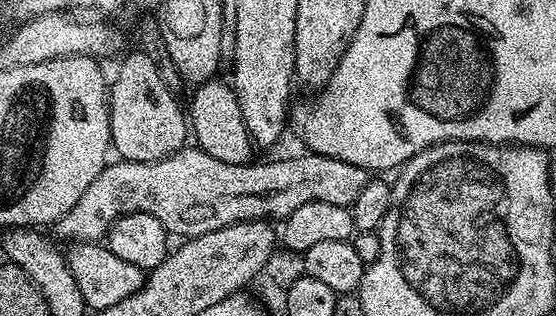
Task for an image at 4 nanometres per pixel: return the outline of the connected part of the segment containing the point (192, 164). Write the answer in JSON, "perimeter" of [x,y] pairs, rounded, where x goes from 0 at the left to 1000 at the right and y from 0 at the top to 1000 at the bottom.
{"perimeter":[[[338,456],[329,475],[275,513],[196,509],[185,544],[169,570],[169,582],[162,582],[162,595],[147,608],[140,646],[133,646],[133,658],[126,658],[119,687],[99,706],[97,731],[101,728],[103,741],[99,750],[103,756],[124,753],[124,769],[129,772],[180,766],[201,712],[219,684],[241,671],[263,671],[284,693],[302,725],[304,744],[326,741],[322,750],[336,759],[363,747],[371,734],[385,734],[392,722],[419,715],[424,703],[509,696],[522,684],[522,671],[529,671],[529,658],[543,658],[543,646],[559,639],[631,655],[665,573],[664,541],[644,532],[644,519],[622,519],[622,506],[608,506],[577,487],[545,484],[534,500],[504,500],[498,513],[460,506],[437,525],[385,506],[385,494],[378,494],[351,459]]]}

